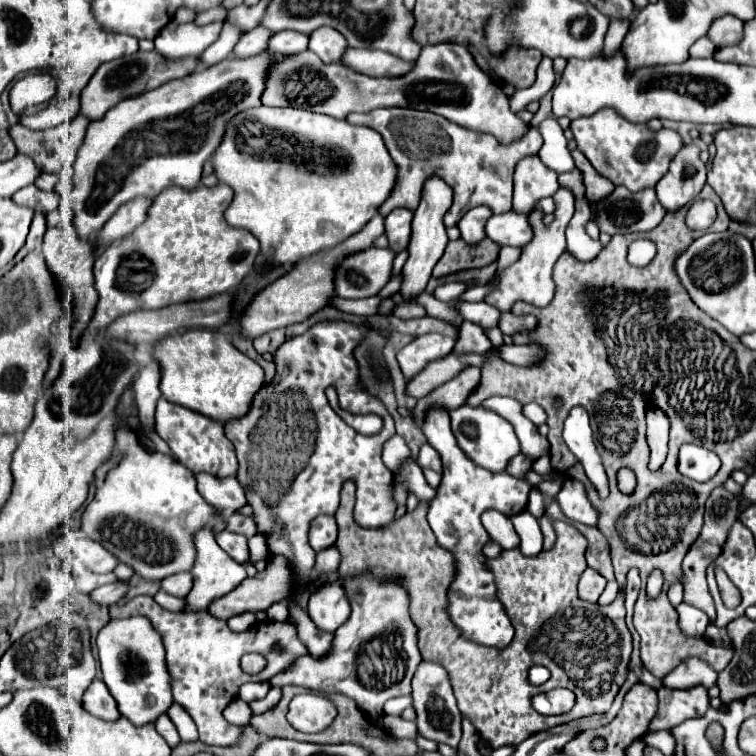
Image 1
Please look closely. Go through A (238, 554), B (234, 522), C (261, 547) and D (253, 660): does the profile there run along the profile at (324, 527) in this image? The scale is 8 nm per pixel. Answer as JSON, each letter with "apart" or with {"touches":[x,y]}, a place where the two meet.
{"A":"apart","B":"apart","C":"apart","D":"apart"}

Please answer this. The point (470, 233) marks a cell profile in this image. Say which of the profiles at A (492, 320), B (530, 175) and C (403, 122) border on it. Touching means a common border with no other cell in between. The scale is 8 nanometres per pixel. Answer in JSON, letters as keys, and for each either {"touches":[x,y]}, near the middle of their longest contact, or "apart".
{"A":"apart","B":"apart","C":{"touches":[473,208]}}

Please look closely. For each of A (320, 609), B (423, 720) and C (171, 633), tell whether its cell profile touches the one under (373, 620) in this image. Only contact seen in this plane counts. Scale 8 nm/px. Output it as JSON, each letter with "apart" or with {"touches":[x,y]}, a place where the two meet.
{"A":{"touches":[347,602]},"B":{"touches":[415,669]},"C":{"touches":[287,667]}}

